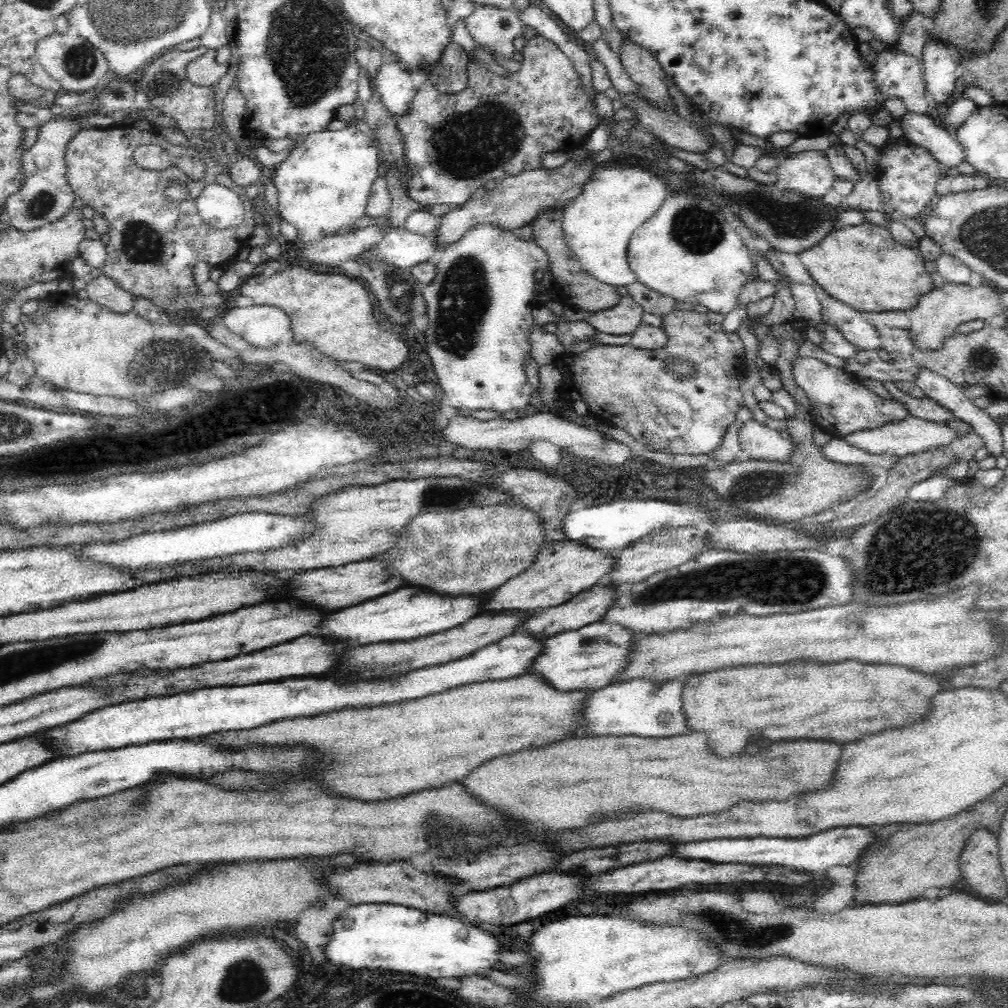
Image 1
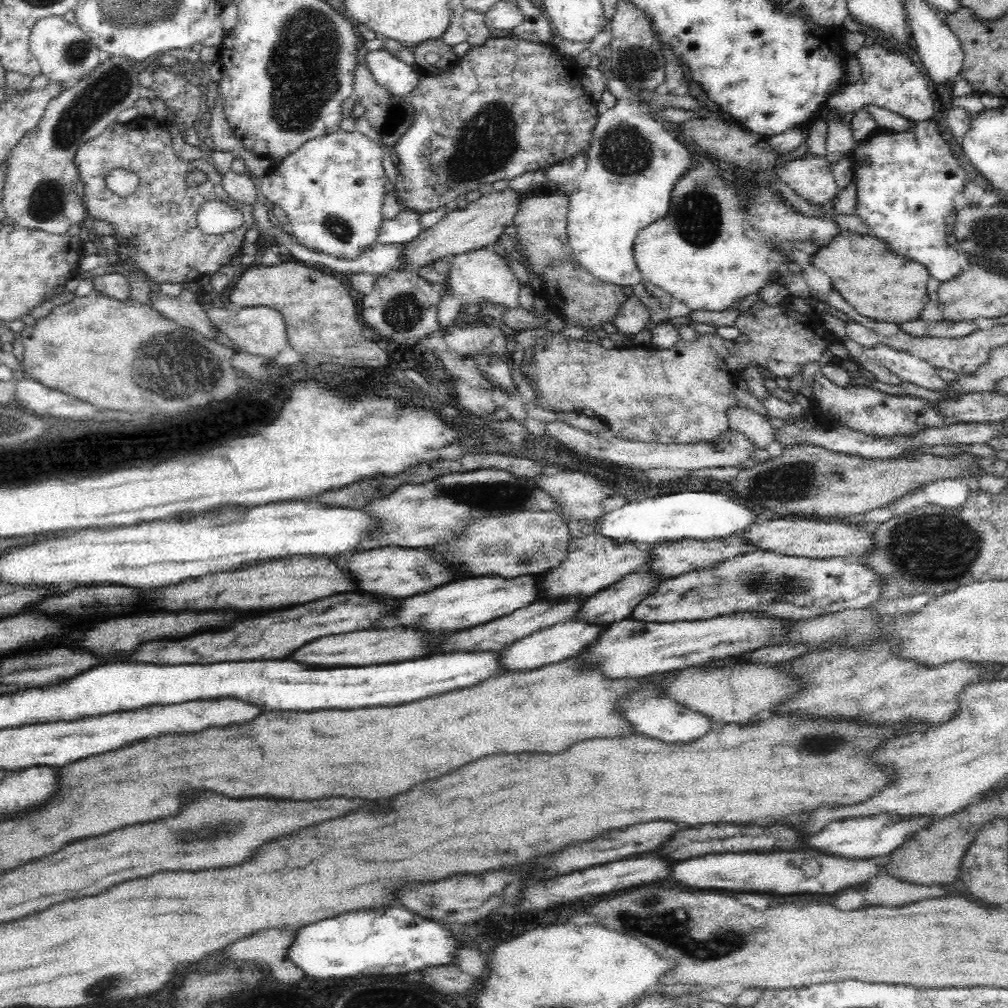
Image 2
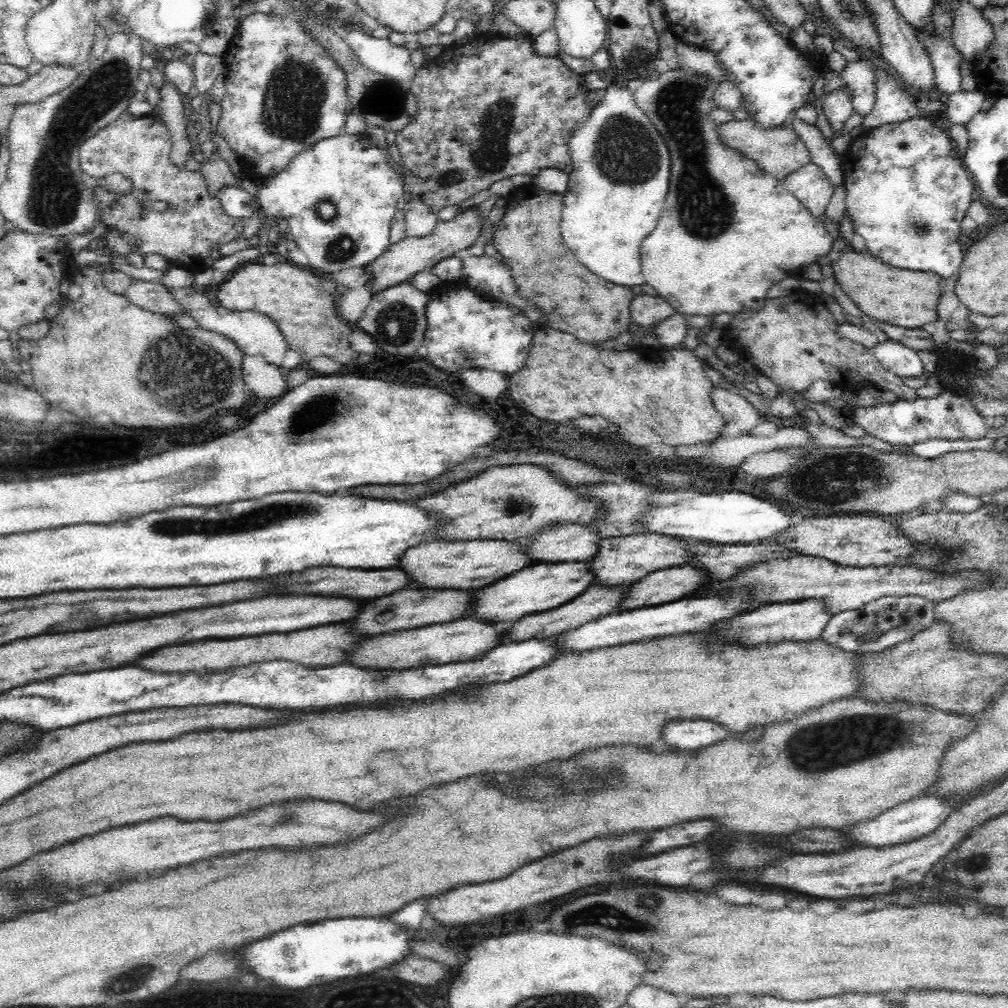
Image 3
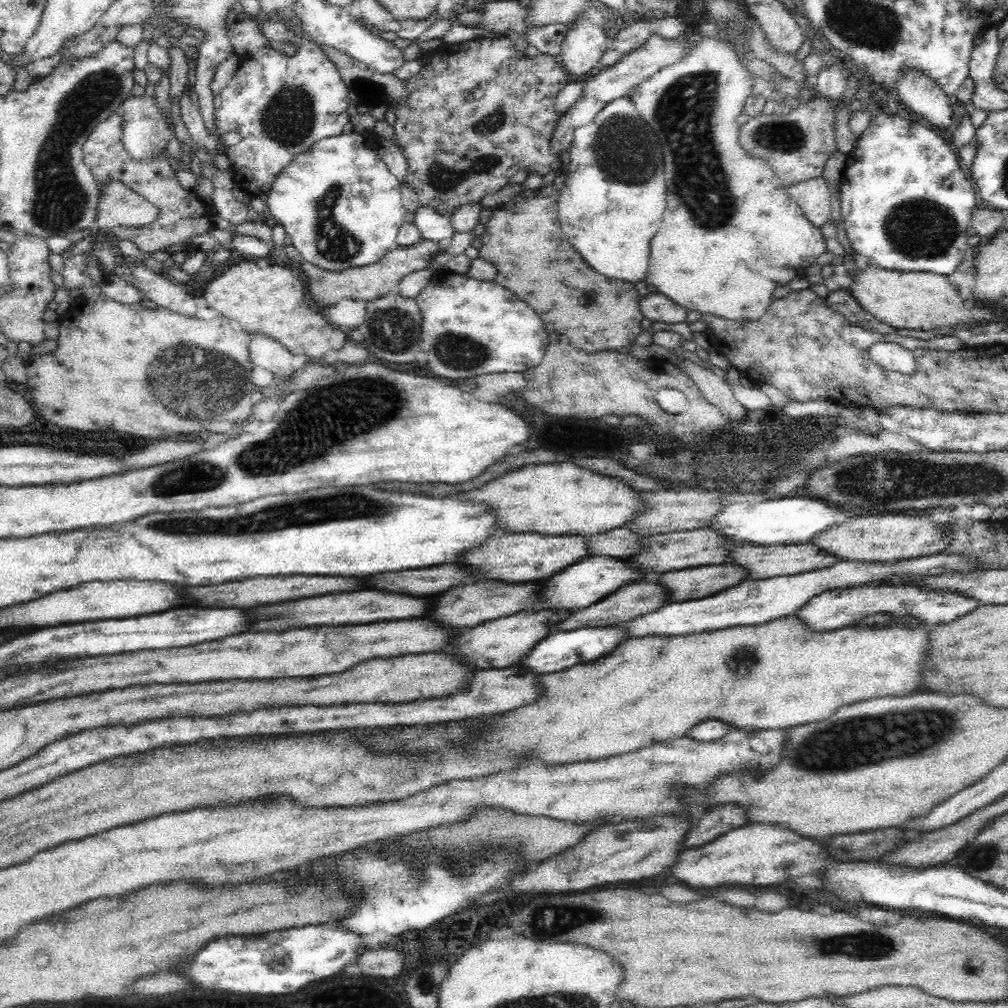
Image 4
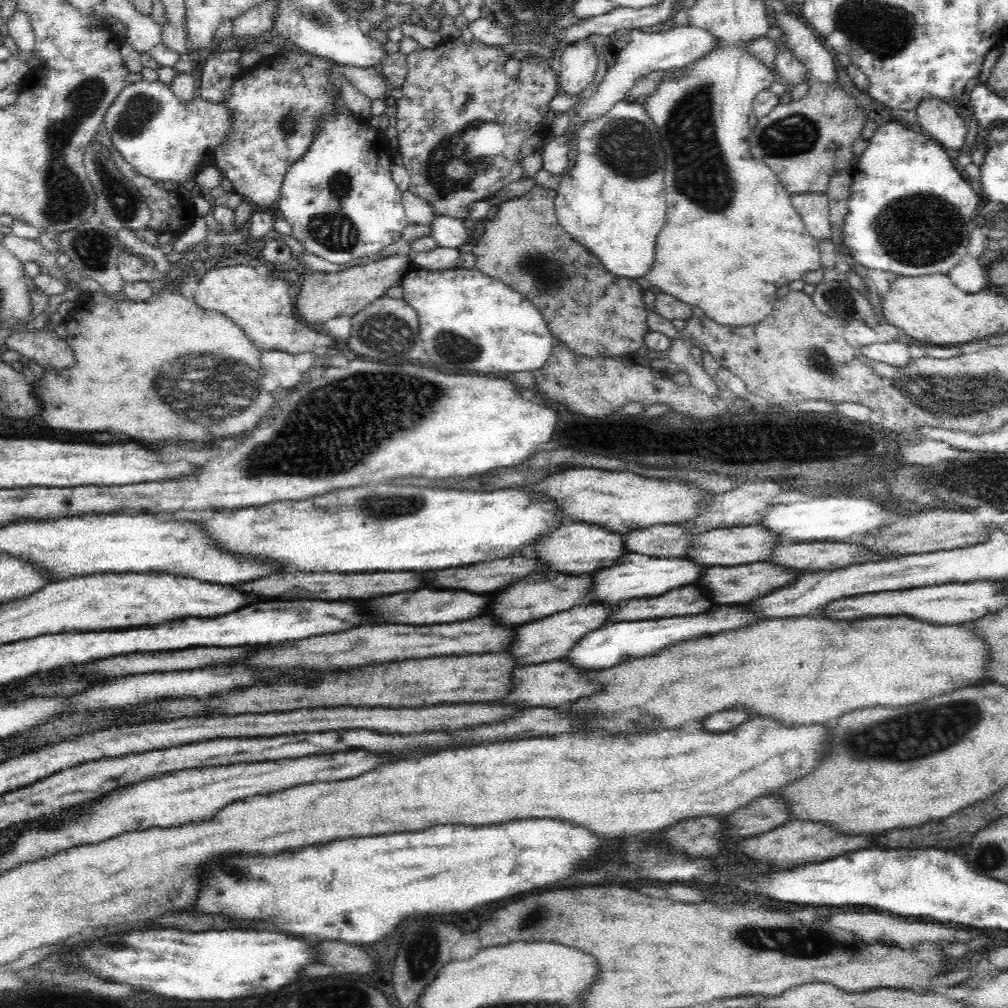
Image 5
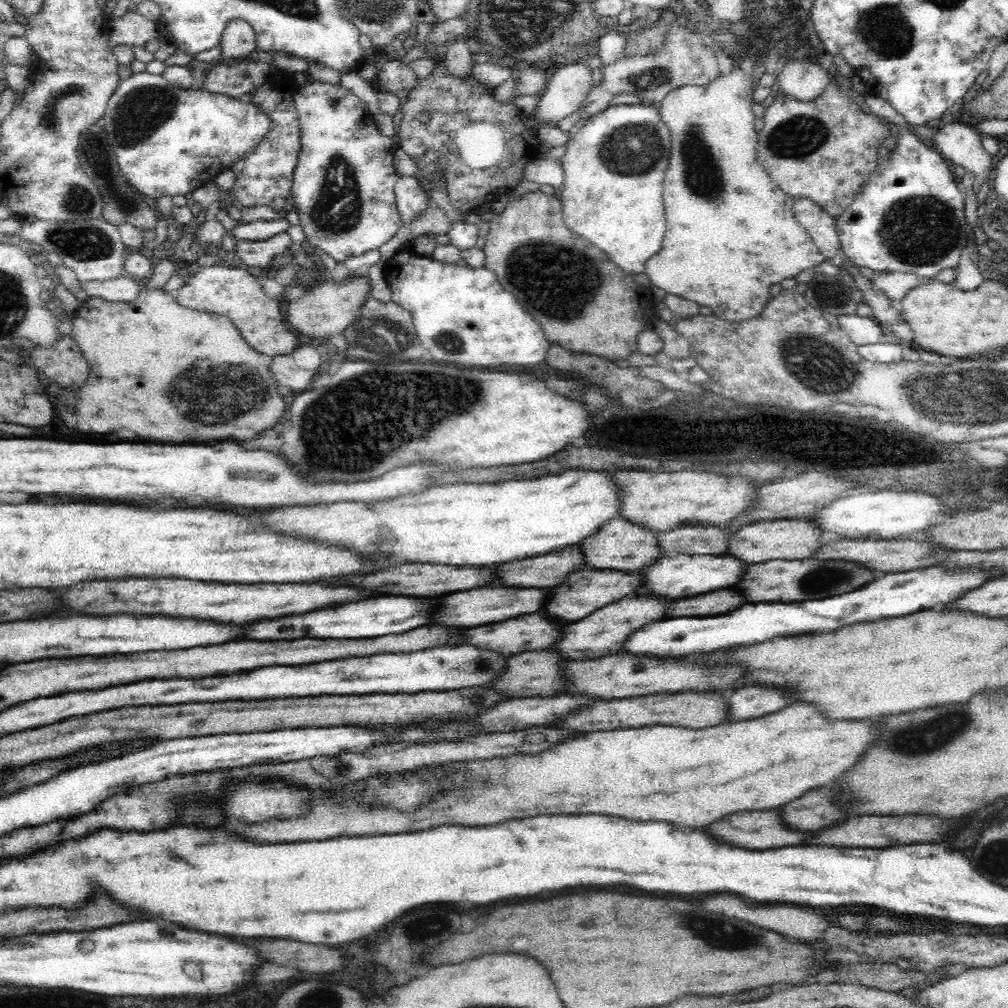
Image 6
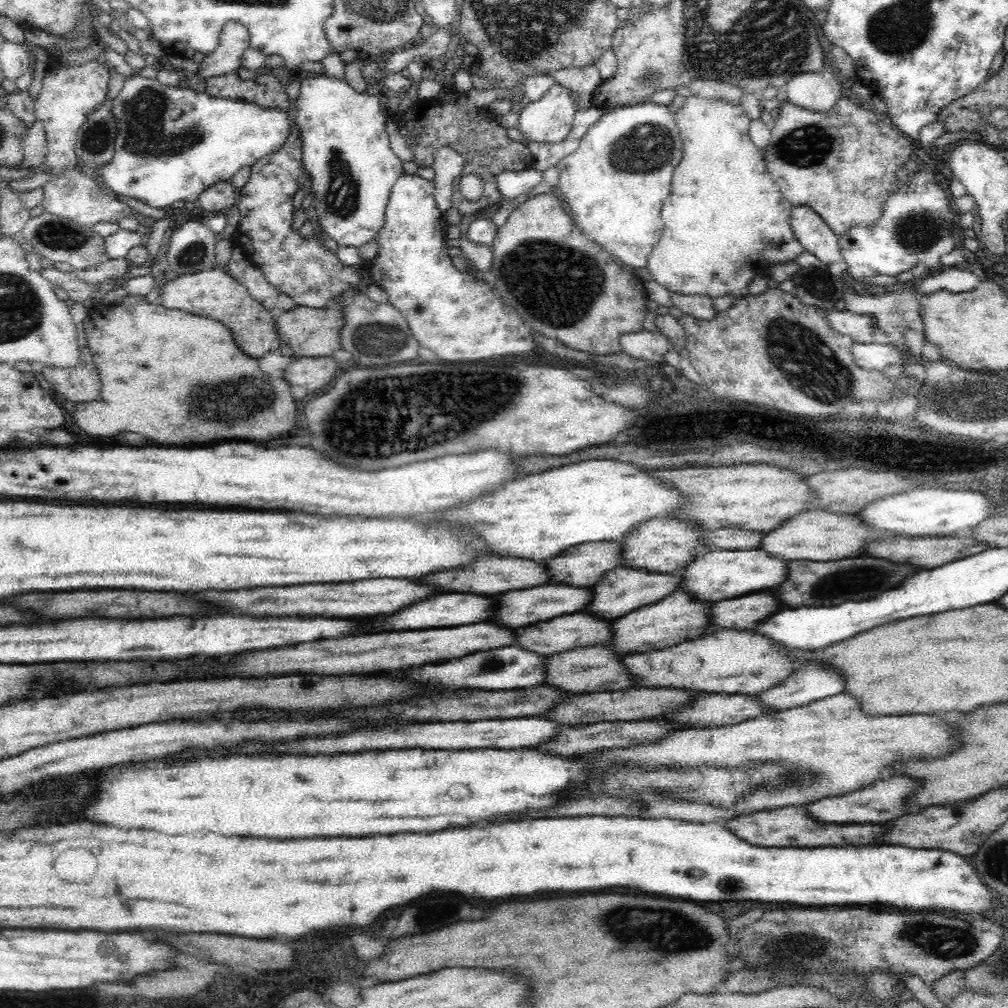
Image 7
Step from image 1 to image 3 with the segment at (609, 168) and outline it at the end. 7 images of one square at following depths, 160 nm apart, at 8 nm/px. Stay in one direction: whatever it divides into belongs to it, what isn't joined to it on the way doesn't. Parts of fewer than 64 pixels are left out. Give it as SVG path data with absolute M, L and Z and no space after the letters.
M612 86L604 99L592 110L587 122L573 134L572 170L562 200L560 230L564 244L595 275L608 282L631 287L645 284L641 273L641 242L654 228L666 204L671 173L671 154L661 134L636 106L632 86Z

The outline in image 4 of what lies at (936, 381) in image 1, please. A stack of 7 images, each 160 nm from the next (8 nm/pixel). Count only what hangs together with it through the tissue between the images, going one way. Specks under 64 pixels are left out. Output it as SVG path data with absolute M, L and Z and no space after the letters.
M879 341L869 349L868 354L873 362L886 370L910 374L917 368L917 359L912 351L901 344Z

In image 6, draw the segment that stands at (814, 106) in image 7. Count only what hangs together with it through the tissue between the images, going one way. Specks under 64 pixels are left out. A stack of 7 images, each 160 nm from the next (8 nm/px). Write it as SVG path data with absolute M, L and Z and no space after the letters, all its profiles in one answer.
M786 60L775 90L799 102L813 102L832 82L834 79L821 66L803 60Z

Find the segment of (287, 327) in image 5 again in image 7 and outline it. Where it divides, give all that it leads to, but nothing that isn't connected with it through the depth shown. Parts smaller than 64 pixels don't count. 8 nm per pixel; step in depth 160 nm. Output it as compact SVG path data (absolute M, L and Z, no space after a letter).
M216 267L176 277L161 286L159 298L160 305L170 310L181 310L223 323L231 330L236 346L251 358L263 358L266 353L280 348L279 333L274 326L273 316L270 316L270 312L262 304L252 300L246 288L240 282L236 282L227 271Z

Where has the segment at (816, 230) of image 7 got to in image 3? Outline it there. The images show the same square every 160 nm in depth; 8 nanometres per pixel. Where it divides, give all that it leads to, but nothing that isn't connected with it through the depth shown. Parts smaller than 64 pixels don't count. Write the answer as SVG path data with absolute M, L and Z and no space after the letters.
M813 163L805 164L783 178L783 183L787 192L792 193L811 216L819 220L825 216L834 188L820 167Z

